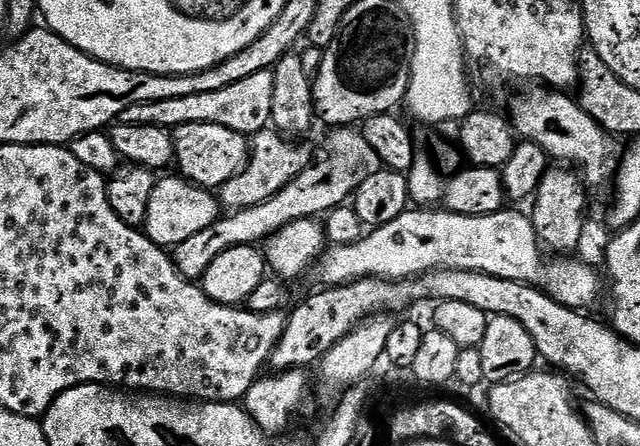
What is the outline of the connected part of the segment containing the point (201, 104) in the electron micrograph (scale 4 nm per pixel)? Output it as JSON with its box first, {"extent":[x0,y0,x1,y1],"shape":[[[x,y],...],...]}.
{"extent":[120,70,273,135],"shape":[[[271,70],[256,71],[248,79],[240,83],[232,83],[232,87],[224,87],[220,91],[208,91],[205,95],[184,95],[184,99],[164,99],[160,103],[144,103],[133,105],[124,111],[120,118],[123,125],[160,125],[177,127],[188,123],[220,123],[220,127],[232,127],[247,135],[259,133],[271,124],[273,115],[273,83]]]}

